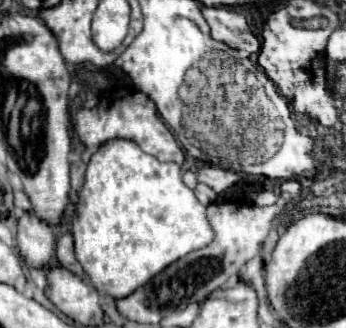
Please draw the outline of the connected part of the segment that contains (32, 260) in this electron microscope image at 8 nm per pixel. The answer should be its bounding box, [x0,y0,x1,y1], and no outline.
[18,211,54,269]

